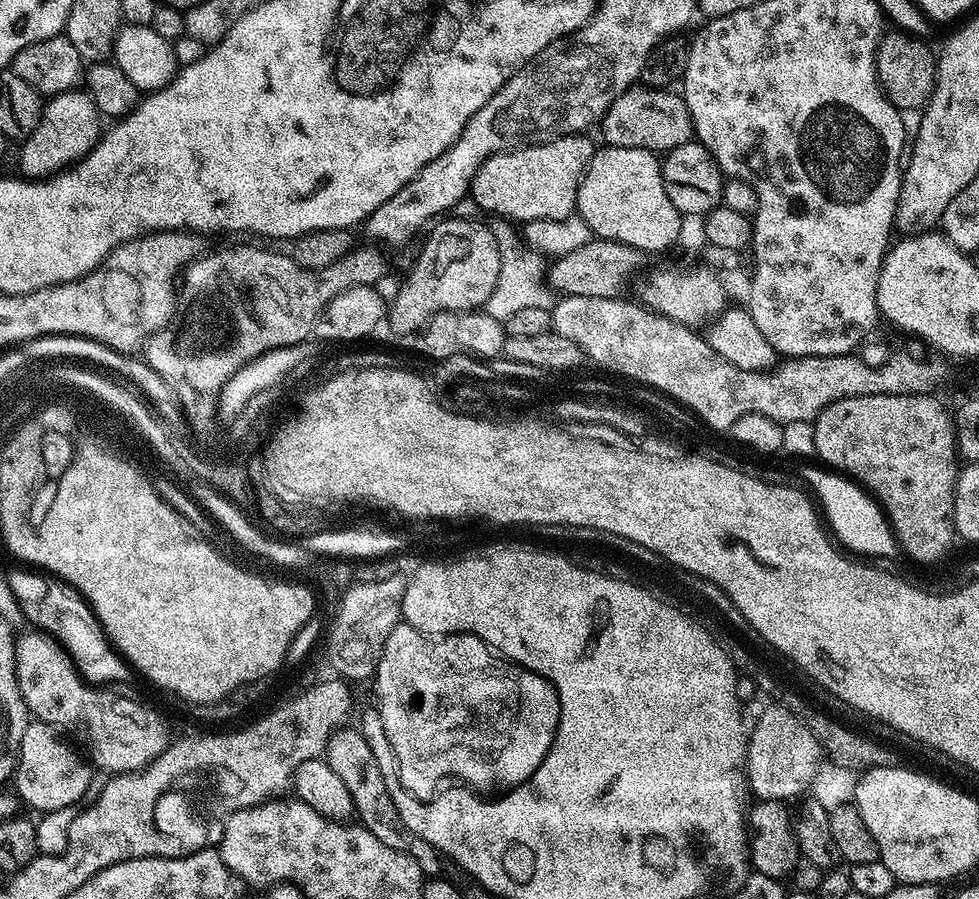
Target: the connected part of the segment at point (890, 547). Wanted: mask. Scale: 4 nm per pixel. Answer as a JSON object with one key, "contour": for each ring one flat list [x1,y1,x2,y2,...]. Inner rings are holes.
{"contour":[[819,468,810,478,822,478,823,490,817,495,823,517,835,539,847,550,886,558,898,552,898,541,883,508,867,491,849,477]]}

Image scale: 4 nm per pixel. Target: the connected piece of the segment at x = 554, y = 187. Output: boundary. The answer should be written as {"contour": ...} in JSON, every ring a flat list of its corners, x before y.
{"contour":[[591,135,559,136,544,144,529,148,517,148,515,152,503,152,489,156,486,163,472,179,471,199,475,207,493,212,508,222,527,222,538,218,566,218,576,212,576,199,584,172,592,156,598,151,592,145]]}

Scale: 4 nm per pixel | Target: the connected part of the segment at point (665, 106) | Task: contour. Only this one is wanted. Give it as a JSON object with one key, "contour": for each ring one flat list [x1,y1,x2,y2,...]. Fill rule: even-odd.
{"contour":[[633,86,627,88,621,96,614,98,604,114,604,119,599,121,598,129,604,135,603,143,610,148,633,148,634,150,650,150,657,154,673,152,678,146,689,143,693,139,692,119,690,110,686,106,683,95,672,90,657,90,647,86]]}

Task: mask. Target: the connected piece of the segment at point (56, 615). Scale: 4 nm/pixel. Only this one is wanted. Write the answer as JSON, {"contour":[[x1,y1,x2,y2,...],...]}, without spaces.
{"contour":[[21,568,22,570,9,571,7,573,10,590,14,594,14,598,18,600,18,604,22,606,23,614,27,623,35,629,42,631,59,641,61,645,68,651,68,655,72,659,73,667,83,677,84,680,93,686,108,686,110,682,122,684,129,680,132,675,131,667,127,664,122,656,112,647,104,630,100,625,100,621,93,614,92,608,85,603,82,596,76,589,72,589,68,584,60,583,47,575]]}

